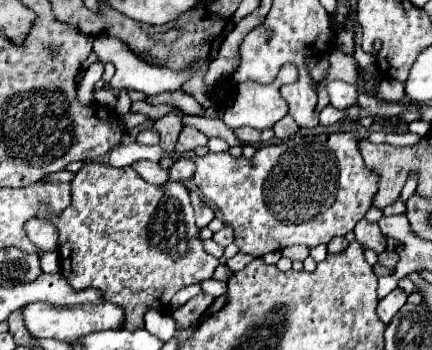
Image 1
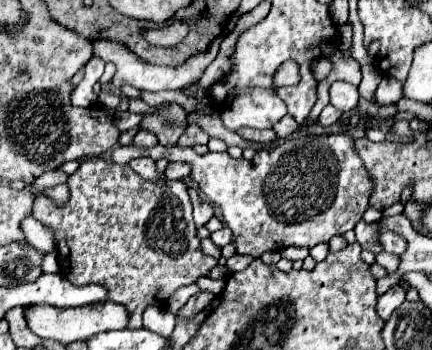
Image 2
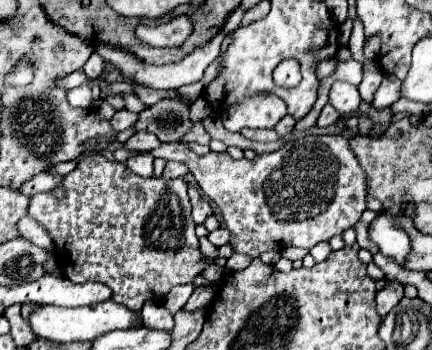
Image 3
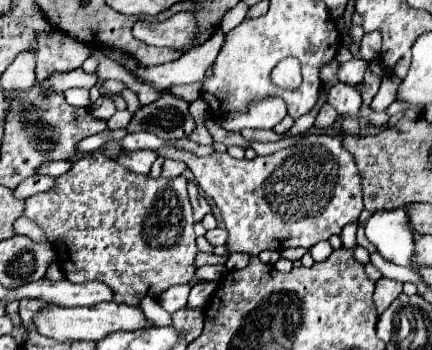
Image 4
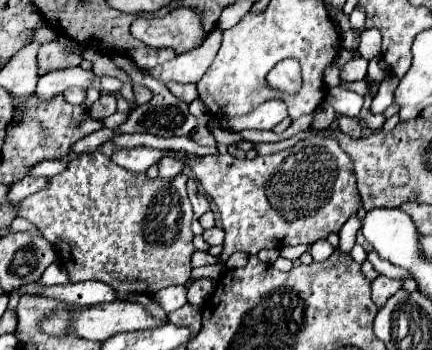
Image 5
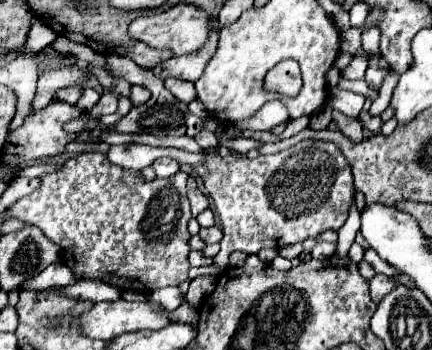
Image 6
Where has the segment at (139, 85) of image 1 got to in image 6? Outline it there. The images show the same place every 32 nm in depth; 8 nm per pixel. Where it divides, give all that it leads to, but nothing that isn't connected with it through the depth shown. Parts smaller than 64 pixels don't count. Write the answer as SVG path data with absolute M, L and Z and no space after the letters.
M212 32L212 36L208 38L206 46L200 48L198 52L170 58L170 60L158 64L152 72L154 72L158 78L162 78L162 80L166 80L166 78L176 78L176 80L184 80L184 82L196 82L198 76L204 72L208 60L214 56L218 38L218 32Z

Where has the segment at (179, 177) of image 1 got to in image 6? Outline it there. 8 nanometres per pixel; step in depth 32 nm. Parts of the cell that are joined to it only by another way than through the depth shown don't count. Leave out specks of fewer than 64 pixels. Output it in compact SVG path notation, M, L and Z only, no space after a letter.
M168 157L159 158L154 161L152 166L154 166L158 178L170 178L170 176L174 176L180 170L180 164L176 160Z

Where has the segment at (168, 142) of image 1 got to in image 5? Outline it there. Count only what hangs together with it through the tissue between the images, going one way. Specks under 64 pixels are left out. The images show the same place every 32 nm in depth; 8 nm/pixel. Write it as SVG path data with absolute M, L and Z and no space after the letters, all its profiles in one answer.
M122 56L122 58L112 58L122 70L126 70L128 72L128 76L136 82L136 84L146 84L152 92L154 92L154 98L148 102L148 104L144 104L144 106L136 106L132 112L130 112L130 118L120 126L120 130L122 132L150 132L150 134L154 134L154 136L164 136L164 138L168 138L168 136L192 136L194 132L196 132L196 118L188 112L188 104L186 102L182 102L180 98L176 98L164 84L160 84L158 80L154 80L154 78L150 78L150 76L146 76L146 74L142 74L140 72L140 68L130 60L130 58L126 58L126 56Z

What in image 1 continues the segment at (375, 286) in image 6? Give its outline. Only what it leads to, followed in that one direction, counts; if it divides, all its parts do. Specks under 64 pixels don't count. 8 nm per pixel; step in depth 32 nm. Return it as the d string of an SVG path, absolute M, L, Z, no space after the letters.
M400 288L390 292L384 300L380 300L380 304L378 304L378 318L384 322L384 326L392 322L392 316L396 316L396 312L404 304L406 304L406 294Z

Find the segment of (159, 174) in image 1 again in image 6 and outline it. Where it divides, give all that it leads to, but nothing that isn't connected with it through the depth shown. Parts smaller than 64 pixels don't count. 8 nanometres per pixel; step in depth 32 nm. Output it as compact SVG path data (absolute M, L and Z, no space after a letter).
M132 144L132 146L112 146L108 150L108 158L116 166L140 172L146 166L150 166L154 160L168 156L168 152L170 152L170 148L152 148L152 146Z

